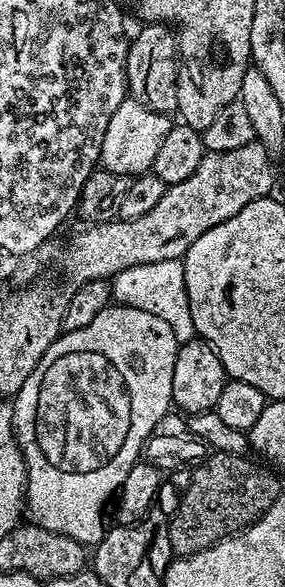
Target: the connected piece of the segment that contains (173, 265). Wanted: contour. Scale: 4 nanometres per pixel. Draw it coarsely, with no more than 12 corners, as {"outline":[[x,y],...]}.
{"outline":[[181,260],[122,269],[111,280],[117,304],[146,309],[196,335]]}

